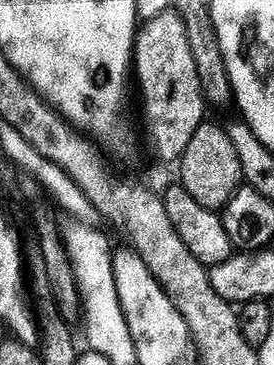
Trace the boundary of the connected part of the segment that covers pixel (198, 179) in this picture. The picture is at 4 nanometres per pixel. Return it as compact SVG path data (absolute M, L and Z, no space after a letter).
M201 125L191 138L187 150L179 161L179 182L203 206L216 212L224 211L233 195L243 186L244 170L240 166L239 153L223 125Z

